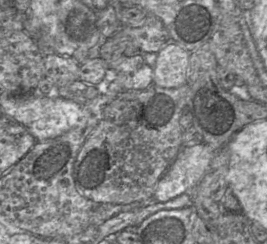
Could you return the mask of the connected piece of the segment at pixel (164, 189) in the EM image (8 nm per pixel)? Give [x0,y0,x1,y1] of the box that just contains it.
[153,143,216,202]

